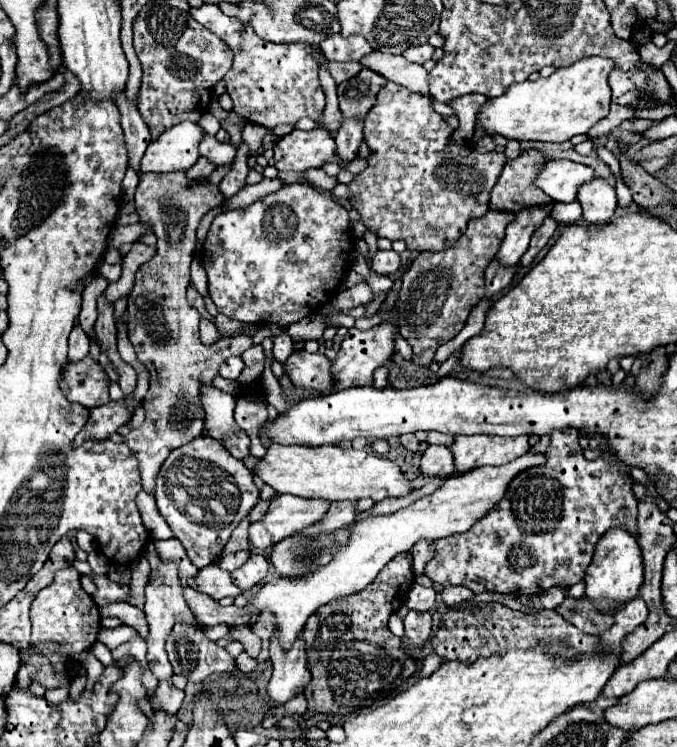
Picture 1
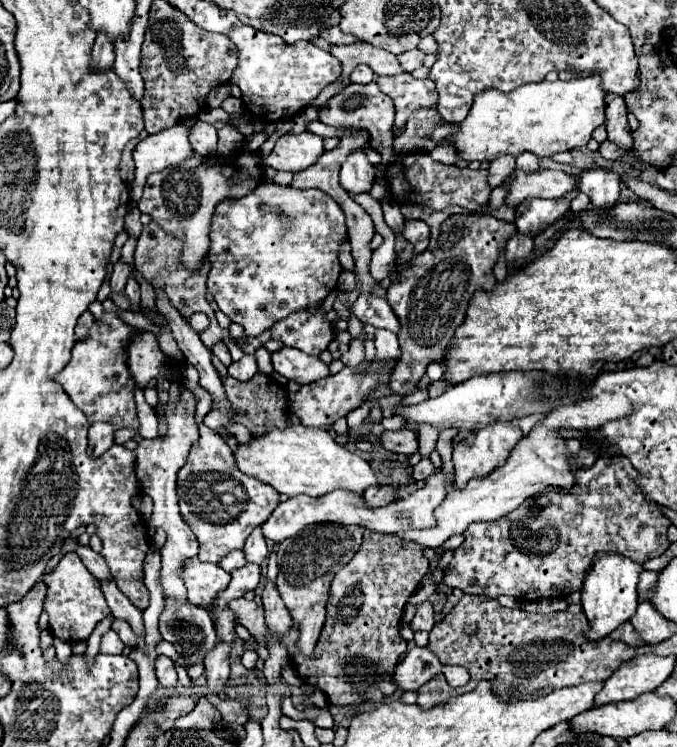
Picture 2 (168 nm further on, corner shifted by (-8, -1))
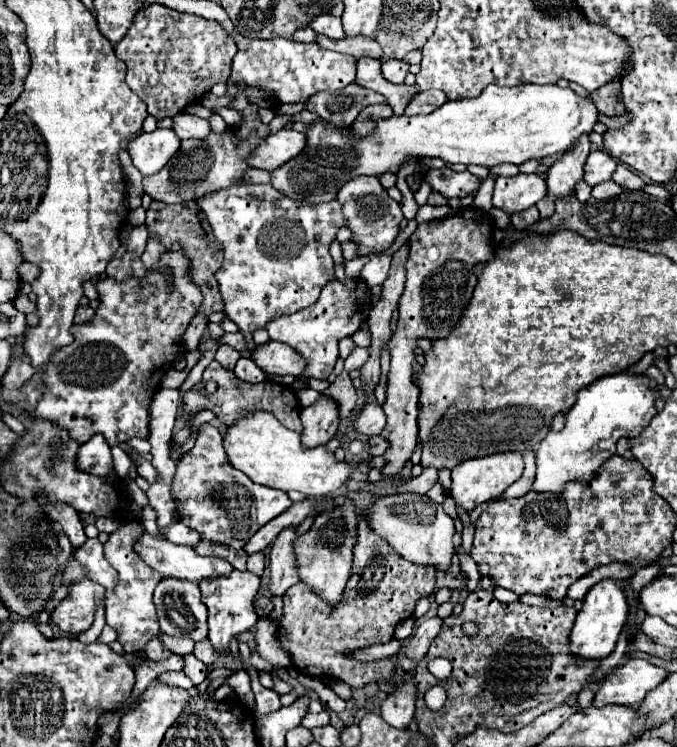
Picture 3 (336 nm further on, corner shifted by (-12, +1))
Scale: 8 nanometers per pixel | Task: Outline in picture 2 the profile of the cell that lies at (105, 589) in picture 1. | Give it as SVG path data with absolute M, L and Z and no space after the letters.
M66 539L62 551L64 551L64 553L68 553L68 551L78 553L78 557L80 557L82 563L86 565L86 569L88 569L98 581L112 581L112 579L114 579L112 573L108 571L108 565L104 563L104 559L102 559L98 553L94 553L90 547L82 547L82 545L78 545L78 541Z

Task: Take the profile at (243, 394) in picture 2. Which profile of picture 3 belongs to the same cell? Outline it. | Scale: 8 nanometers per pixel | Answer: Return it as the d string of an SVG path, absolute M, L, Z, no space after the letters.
M212 361L206 371L204 371L204 383L208 381L216 381L218 389L212 395L202 395L198 391L186 391L182 397L182 413L178 417L184 417L184 421L192 421L196 417L198 411L202 409L210 409L224 425L232 425L236 421L236 417L240 413L252 413L252 411L268 411L272 413L284 427L300 433L302 431L302 423L300 423L300 407L296 401L296 395L292 393L292 389L286 389L278 383L244 383L240 379L234 377L232 371L222 369L222 365L218 361Z

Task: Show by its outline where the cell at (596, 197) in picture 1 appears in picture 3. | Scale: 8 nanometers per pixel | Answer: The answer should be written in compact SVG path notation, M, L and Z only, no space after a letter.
M594 149L594 151L590 151L588 161L584 165L584 181L592 187L602 183L602 181L610 181L616 165L618 163L612 155L608 155L602 149Z

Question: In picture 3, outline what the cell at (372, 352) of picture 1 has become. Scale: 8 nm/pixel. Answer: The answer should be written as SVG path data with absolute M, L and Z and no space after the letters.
M322 395L318 403L302 409L300 419L304 425L304 431L302 431L304 449L326 445L338 431L336 429L338 427L338 405L330 397Z

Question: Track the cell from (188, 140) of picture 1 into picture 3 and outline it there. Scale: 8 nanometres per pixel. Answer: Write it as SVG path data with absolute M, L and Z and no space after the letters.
M154 129L152 133L136 135L126 149L142 175L154 175L168 163L178 147L180 139L172 129Z

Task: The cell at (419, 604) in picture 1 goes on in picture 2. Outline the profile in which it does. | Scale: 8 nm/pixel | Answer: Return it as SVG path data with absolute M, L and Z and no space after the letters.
M424 601L424 603L418 603L416 605L416 615L414 615L410 627L414 631L418 631L418 629L430 631L434 627L434 609L432 609L432 603L430 601Z

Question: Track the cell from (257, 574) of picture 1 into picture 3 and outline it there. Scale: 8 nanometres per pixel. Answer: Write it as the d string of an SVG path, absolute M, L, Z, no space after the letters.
M232 571L228 577L210 577L208 581L200 583L200 593L204 597L204 605L208 607L208 639L216 649L228 651L232 637L238 637L240 633L256 625L258 615L254 611L254 599L258 595L258 589L260 577L256 577L250 571Z

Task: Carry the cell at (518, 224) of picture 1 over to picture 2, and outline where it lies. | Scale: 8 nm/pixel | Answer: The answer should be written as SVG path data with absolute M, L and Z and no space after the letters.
M578 187L562 199L526 199L516 207L518 233L536 237L546 231L552 223L570 211L570 201L578 195Z

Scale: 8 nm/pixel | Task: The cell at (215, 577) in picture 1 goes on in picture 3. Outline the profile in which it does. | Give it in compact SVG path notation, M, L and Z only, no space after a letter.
M142 533L134 545L136 553L156 569L164 577L188 579L192 583L200 583L214 575L230 575L234 567L218 557L200 557L192 547L172 545L164 537L156 537L150 533Z

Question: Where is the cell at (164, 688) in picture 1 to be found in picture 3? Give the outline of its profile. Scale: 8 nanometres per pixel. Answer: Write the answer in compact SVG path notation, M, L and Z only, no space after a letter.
M156 635L156 639L154 639L152 643L148 643L148 645L144 647L144 653L146 653L146 657L150 657L150 659L154 659L154 661L168 659L168 657L172 655L172 651L168 651L168 649L162 645L162 641L160 641L158 635Z

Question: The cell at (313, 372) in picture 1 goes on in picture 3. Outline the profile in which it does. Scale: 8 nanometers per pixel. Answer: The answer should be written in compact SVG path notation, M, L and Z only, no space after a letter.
M268 341L264 345L256 345L250 351L250 357L260 369L264 369L270 375L298 377L306 367L306 361L302 361L292 347L278 343L278 341Z

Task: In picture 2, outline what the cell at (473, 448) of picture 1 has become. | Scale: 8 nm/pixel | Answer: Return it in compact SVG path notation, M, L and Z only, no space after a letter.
M495 422L472 431L466 439L462 439L460 443L454 445L454 453L452 453L452 461L454 461L454 475L456 475L456 487L466 487L468 479L472 477L484 477L490 471L494 471L496 467L504 465L508 455L512 453L514 445L523 438L521 429L511 422Z

